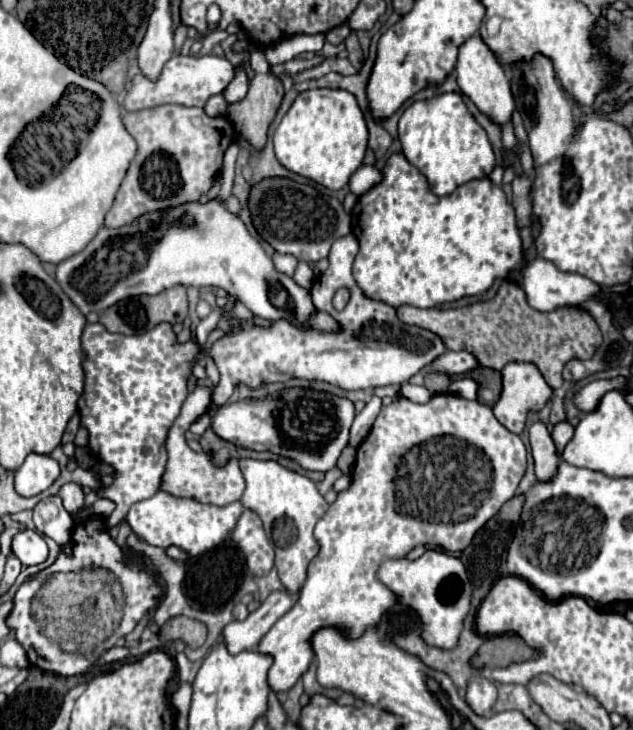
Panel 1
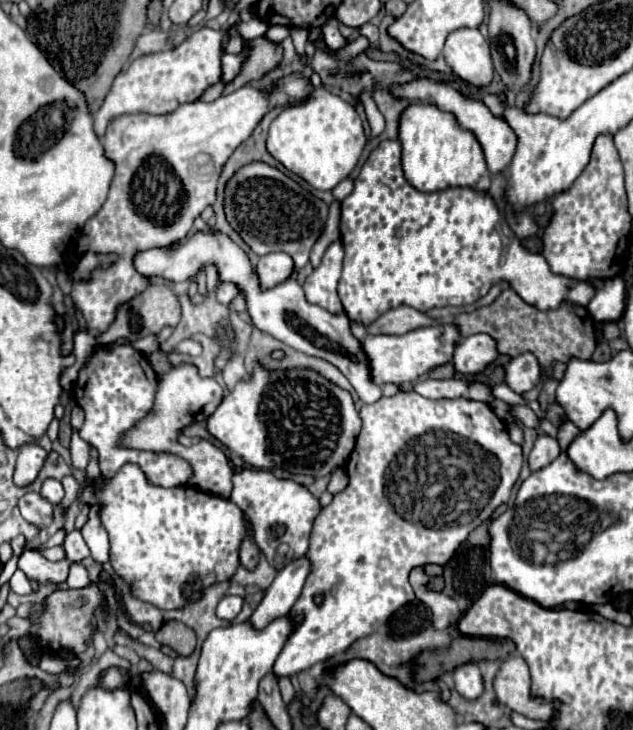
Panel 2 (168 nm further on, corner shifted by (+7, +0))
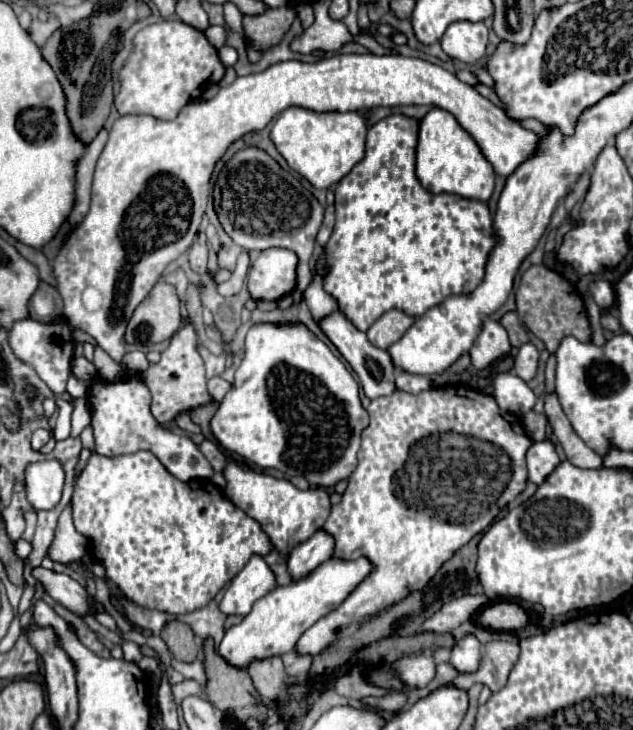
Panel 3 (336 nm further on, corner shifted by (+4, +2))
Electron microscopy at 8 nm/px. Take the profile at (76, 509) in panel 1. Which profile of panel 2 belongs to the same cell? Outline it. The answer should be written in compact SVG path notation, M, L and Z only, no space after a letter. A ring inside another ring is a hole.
M45 479L43 485L41 485L39 495L43 499L47 499L51 505L59 505L63 495L65 495L65 491L63 491L63 487L61 487L61 483L57 479Z

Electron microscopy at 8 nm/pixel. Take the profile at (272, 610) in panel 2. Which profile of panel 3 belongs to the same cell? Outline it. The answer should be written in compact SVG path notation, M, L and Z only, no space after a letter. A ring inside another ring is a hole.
M316 531L308 541L298 545L288 557L288 573L294 579L302 579L302 575L310 575L314 567L322 565L334 553L334 539L326 531Z

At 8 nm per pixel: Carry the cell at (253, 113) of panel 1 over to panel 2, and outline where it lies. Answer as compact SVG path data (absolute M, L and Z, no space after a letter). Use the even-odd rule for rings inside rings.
M261 35L257 39L245 41L245 45L249 47L249 55L245 57L239 75L225 85L223 93L233 93L235 89L243 87L253 79L259 79L263 73L275 69L281 63L281 57L283 57L281 43L273 43L265 35Z

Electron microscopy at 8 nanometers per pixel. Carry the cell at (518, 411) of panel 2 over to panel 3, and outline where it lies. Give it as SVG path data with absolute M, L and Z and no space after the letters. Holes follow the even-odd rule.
M500 373L494 377L494 399L502 411L528 413L532 411L536 397L532 389L514 373Z

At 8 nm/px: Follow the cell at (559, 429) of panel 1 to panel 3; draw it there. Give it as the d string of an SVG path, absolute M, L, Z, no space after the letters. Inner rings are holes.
M550 439L544 441L534 441L532 447L526 453L526 466L528 469L528 479L536 485L544 481L548 473L560 463L560 457L552 445Z

